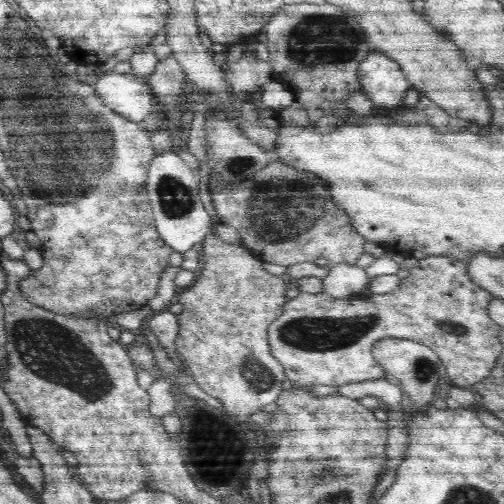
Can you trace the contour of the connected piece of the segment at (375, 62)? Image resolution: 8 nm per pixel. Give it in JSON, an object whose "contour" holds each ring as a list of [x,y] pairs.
{"contour":[[[374,51],[360,62],[359,68],[361,92],[374,103],[375,108],[384,108],[387,112],[404,108],[402,100],[410,84],[400,70],[400,64],[392,62],[382,52]]]}

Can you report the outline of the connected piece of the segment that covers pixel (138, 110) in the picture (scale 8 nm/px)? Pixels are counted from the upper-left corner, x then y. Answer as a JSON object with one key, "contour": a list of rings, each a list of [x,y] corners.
{"contour":[[[100,71],[95,85],[104,104],[121,117],[140,123],[152,114],[153,94],[140,77]]]}

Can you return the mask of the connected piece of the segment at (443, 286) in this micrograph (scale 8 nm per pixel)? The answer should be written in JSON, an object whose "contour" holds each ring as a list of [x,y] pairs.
{"contour":[[[434,255],[420,262],[421,265],[402,274],[400,285],[390,293],[359,293],[344,299],[332,298],[323,291],[302,292],[286,301],[283,314],[268,328],[272,356],[284,367],[286,379],[298,387],[326,385],[338,388],[354,382],[383,378],[386,373],[374,359],[372,348],[376,342],[386,338],[404,338],[430,347],[443,362],[446,378],[456,387],[470,388],[486,379],[503,350],[499,338],[502,328],[490,319],[488,311],[493,296],[472,279],[465,261]]]}

